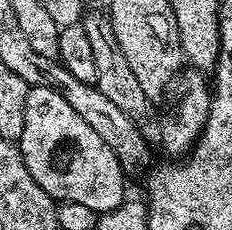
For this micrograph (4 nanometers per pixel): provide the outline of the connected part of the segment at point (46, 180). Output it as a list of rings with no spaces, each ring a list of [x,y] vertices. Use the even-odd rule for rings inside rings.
[[[30,88],[27,91],[24,130],[16,143],[24,158],[24,166],[28,166],[28,174],[36,178],[36,182],[55,202],[80,203],[81,206],[88,206],[95,214],[110,212],[124,203],[127,177],[116,154],[112,154],[104,138],[100,138],[100,134],[96,134],[96,130],[92,130],[92,126],[88,126],[88,122],[84,122],[84,118],[80,118],[80,114],[76,114],[68,102],[64,102],[61,92],[47,88]]]

